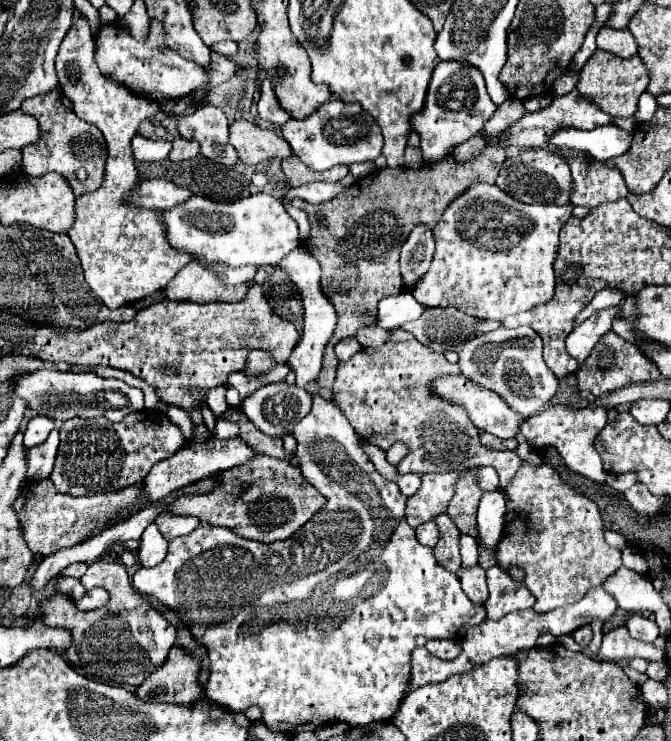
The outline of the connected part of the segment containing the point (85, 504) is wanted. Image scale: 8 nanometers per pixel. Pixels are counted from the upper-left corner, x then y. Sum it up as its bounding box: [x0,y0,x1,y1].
[15,479,141,555]

